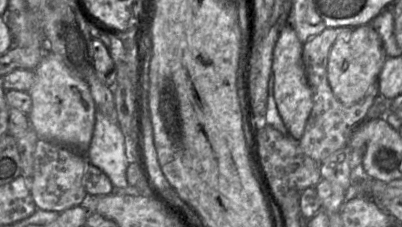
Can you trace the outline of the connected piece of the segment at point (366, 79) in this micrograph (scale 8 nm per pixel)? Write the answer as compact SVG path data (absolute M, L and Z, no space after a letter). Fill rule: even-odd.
M370 24L339 34L328 57L327 77L334 96L345 106L360 101L376 82L386 60L382 41Z

